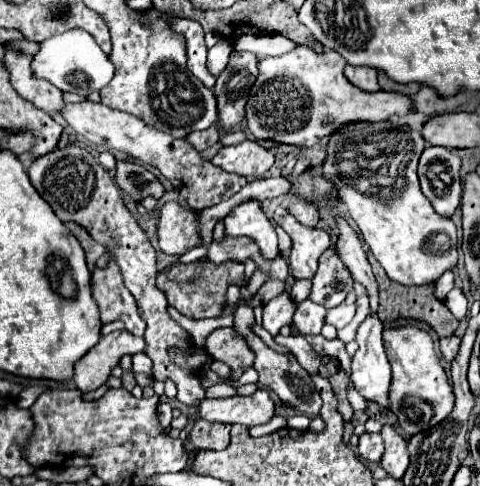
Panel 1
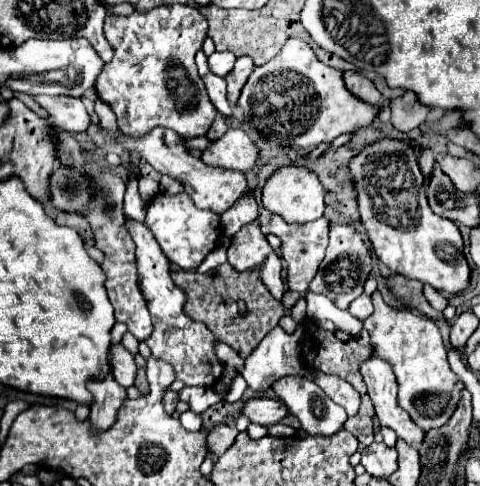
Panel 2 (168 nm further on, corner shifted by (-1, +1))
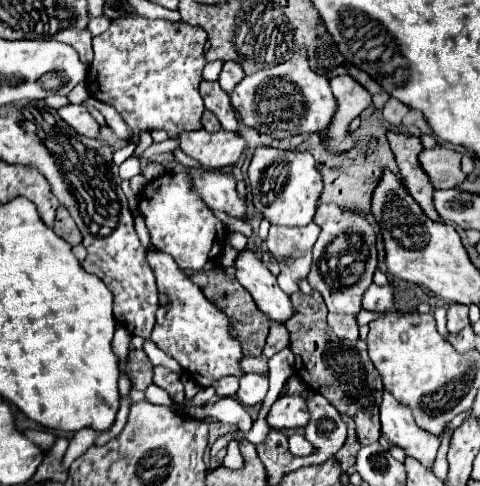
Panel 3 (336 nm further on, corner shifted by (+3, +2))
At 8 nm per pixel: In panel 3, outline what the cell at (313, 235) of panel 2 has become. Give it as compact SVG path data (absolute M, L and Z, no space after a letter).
M308 223L304 227L270 225L266 245L280 265L278 285L288 295L300 289L298 287L300 279L308 277L312 267L312 247L318 235L320 235L320 227L316 223Z

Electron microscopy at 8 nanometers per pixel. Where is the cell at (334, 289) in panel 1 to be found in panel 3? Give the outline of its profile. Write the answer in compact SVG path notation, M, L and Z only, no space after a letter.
M324 203L318 205L314 223L320 225L322 233L314 245L314 263L312 271L308 273L308 283L324 297L328 311L356 315L360 311L362 293L370 287L376 271L376 233L372 225L356 213L348 213L346 209Z

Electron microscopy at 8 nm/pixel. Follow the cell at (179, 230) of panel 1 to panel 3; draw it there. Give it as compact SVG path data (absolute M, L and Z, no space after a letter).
M184 173L164 175L146 185L140 195L140 213L146 219L146 227L152 239L152 245L174 257L180 269L200 271L208 261L216 259L224 249L226 229L220 219L192 193L188 177Z

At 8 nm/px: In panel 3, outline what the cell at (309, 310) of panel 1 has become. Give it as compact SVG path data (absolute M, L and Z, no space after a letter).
M328 313L328 325L340 339L358 339L358 325L354 315Z

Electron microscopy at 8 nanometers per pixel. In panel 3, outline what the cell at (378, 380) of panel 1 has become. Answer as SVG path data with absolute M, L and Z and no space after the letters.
M382 391L380 403L380 423L382 433L390 439L390 443L402 447L406 455L422 461L424 467L432 467L434 457L438 453L440 437L420 429L414 423L410 409L394 399L390 391Z

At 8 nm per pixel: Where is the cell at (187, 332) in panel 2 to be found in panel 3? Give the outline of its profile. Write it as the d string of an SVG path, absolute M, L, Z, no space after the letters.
M158 249L146 251L146 261L152 267L152 273L156 277L158 293L168 297L166 305L160 305L156 311L156 325L152 331L152 341L170 357L174 357L182 371L190 375L200 387L208 387L212 381L224 377L224 375L242 375L242 369L238 367L238 361L242 357L240 343L230 333L230 321L216 309L212 303L208 303L206 297L202 297L202 291L188 279L188 275L178 269L176 261Z

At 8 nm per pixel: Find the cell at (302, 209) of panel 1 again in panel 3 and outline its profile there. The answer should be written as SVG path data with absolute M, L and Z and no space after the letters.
M258 147L248 167L250 191L256 209L272 223L284 227L302 227L314 219L320 193L324 189L322 177L310 153L282 151L274 147Z

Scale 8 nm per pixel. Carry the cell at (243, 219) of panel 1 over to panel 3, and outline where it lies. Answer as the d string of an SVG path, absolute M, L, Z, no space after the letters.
M250 249L240 251L234 261L234 269L236 269L236 279L240 281L240 285L250 291L256 305L272 321L284 323L294 313L290 297L278 287L276 277L256 257L254 251L250 251Z

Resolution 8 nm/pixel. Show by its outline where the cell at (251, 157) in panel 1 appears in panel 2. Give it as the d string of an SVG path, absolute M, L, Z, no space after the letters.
M230 128L222 138L214 140L202 152L202 160L206 164L240 172L248 172L256 164L256 158L258 158L256 144L240 128Z

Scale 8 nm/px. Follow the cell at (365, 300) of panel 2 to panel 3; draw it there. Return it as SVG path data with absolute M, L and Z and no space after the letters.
M372 283L362 297L362 309L372 313L384 313L392 309L392 301L394 301L394 289L390 285L378 287Z

